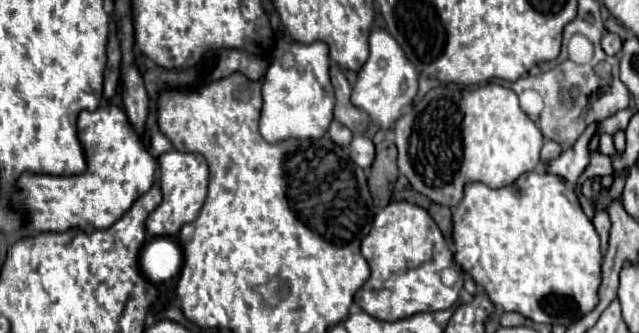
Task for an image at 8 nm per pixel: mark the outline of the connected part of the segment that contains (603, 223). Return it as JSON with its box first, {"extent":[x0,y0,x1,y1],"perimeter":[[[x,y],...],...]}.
{"extent":[594,210,610,248],"perimeter":[[[596,210],[596,214],[594,214],[594,228],[596,228],[596,232],[600,234],[600,238],[602,238],[602,248],[606,248],[608,246],[608,230],[610,230],[610,220],[608,220],[608,214],[604,212],[604,210]]]}

